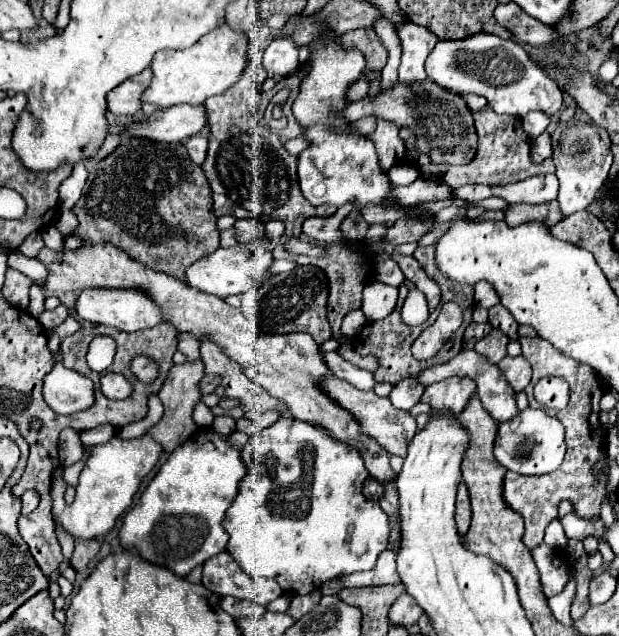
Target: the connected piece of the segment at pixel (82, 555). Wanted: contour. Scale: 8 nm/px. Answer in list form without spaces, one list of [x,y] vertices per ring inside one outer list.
[[[79,541],[75,543],[75,553],[71,557],[71,567],[75,569],[75,559],[77,559],[77,571],[85,569],[87,563],[97,555],[101,541]]]

